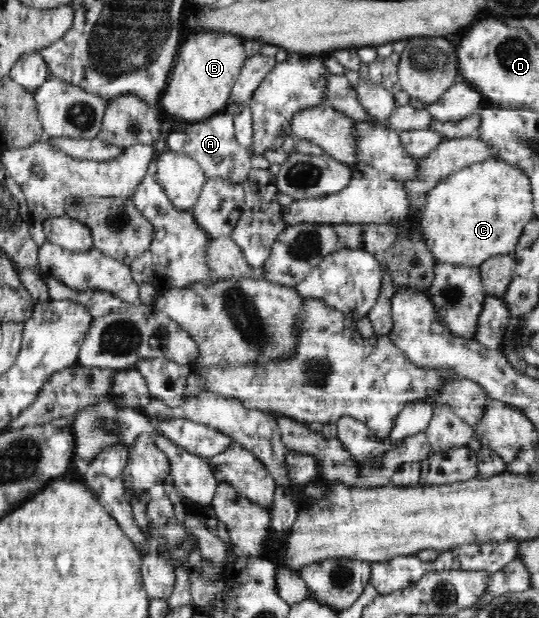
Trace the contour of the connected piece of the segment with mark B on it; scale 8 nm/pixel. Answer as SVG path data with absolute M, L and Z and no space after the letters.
M204 28L185 35L158 108L167 116L172 115L172 119L186 123L198 123L225 111L232 86L250 54L245 43L242 36L232 32L204 31Z

